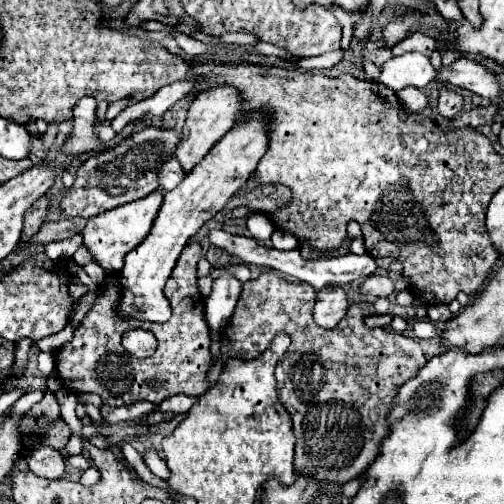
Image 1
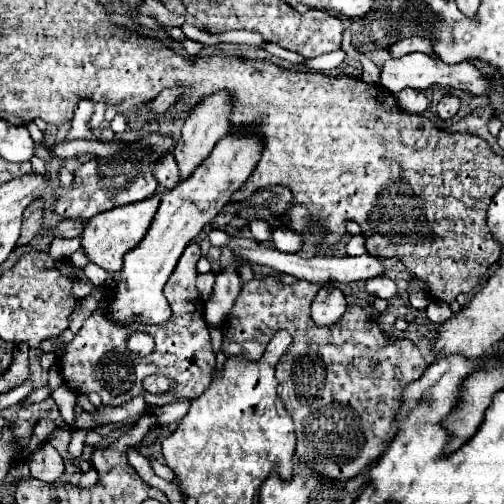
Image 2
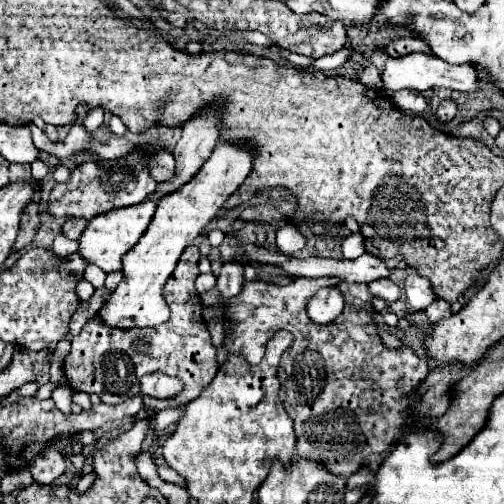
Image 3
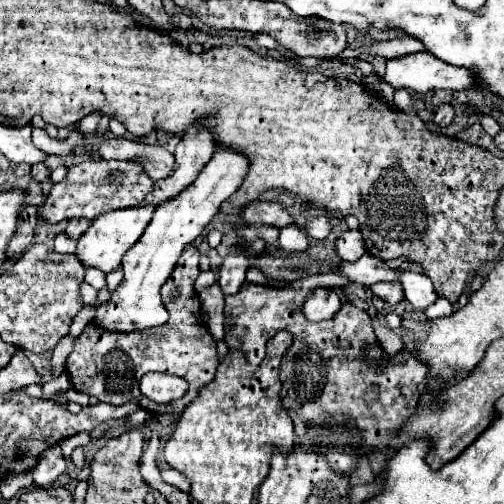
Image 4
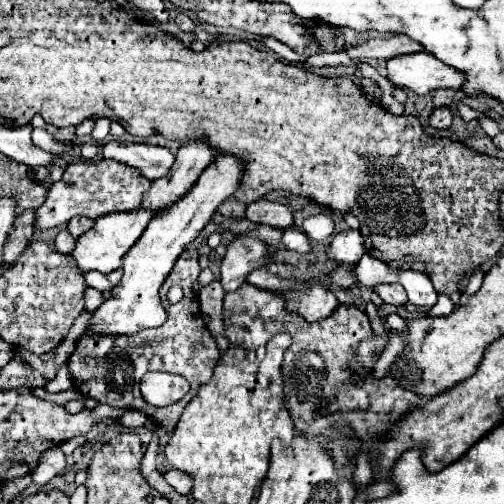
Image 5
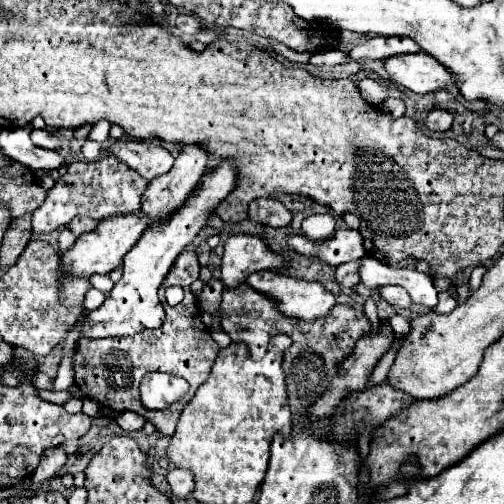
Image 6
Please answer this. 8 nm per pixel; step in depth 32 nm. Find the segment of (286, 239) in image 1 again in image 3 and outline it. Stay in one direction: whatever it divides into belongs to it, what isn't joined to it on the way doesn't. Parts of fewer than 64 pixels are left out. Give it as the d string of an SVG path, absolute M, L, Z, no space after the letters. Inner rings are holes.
M286 224L286 226L278 228L278 232L276 232L276 248L280 252L296 254L296 252L300 252L304 248L304 244L306 244L306 238L298 228L294 228L294 224Z

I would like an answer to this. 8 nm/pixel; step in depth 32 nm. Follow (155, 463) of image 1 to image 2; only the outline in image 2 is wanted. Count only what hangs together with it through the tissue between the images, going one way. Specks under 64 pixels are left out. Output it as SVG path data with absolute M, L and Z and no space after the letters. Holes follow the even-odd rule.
M148 456L148 460L150 460L150 466L152 466L152 470L154 470L156 476L160 476L160 478L164 478L168 482L172 480L172 472L170 472L170 468L166 464L162 464L156 456Z

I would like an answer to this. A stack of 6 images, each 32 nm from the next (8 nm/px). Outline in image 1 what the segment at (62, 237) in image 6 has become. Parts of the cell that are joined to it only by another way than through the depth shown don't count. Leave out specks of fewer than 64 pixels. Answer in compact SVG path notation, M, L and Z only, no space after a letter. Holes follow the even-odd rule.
M74 234L72 238L68 240L60 240L60 242L52 242L52 244L46 244L44 248L44 254L50 258L50 260L68 260L72 258L72 254L76 252L76 248L82 244L82 236L80 234Z

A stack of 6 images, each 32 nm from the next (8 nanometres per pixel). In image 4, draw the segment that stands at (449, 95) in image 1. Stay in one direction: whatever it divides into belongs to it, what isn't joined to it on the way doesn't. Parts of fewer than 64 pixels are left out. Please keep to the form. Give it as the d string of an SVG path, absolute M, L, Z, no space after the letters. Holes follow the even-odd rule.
M440 104L440 108L436 108L434 112L434 122L438 126L448 126L454 118L454 106L452 104Z

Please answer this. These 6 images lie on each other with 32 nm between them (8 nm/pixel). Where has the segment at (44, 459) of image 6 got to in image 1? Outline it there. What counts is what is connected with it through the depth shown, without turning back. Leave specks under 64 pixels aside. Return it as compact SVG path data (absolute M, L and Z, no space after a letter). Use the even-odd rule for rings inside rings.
M42 445L28 460L28 467L42 478L60 479L65 472L65 458L53 447Z

